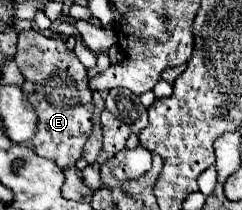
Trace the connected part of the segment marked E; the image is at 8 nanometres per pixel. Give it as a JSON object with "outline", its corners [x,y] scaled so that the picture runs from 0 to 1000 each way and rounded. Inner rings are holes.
{"outline":[[[91,143],[74,181],[66,305],[99,352],[99,438],[157,543],[157,619],[132,657],[140,724],[174,752],[223,762],[256,800],[306,790],[339,733],[364,648],[380,638],[380,429],[364,429],[355,324],[306,248],[273,238],[264,190],[190,181],[149,143]]]}

